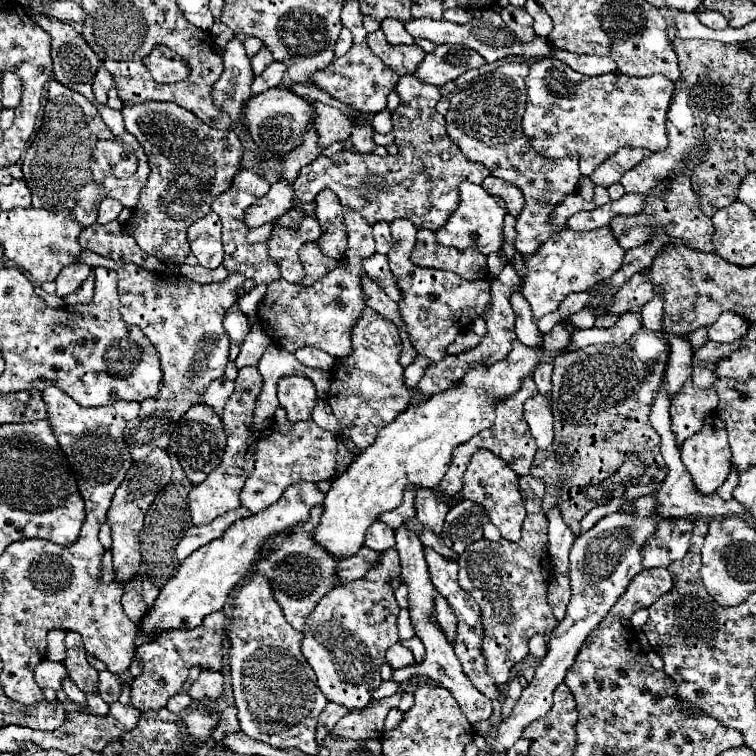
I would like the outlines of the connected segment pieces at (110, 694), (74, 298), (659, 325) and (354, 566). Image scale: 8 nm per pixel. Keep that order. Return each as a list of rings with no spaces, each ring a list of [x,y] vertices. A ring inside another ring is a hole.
[[[101,671],[99,673],[99,695],[103,701],[107,703],[115,703],[121,695],[121,679],[119,675],[111,673],[111,671]]]
[[[93,273],[83,281],[83,285],[69,297],[65,297],[65,303],[67,305],[75,305],[75,303],[91,303],[91,297],[93,297]]]
[[[655,287],[655,297],[649,303],[645,303],[641,313],[643,313],[643,327],[647,327],[649,331],[667,335],[663,329],[663,299],[659,297],[657,287]]]
[[[363,547],[363,551],[359,551],[355,557],[347,557],[339,563],[337,567],[337,575],[339,579],[343,579],[345,583],[347,581],[353,581],[353,579],[359,579],[363,577],[369,569],[373,569],[373,565],[377,565],[381,553],[375,553],[367,547]]]

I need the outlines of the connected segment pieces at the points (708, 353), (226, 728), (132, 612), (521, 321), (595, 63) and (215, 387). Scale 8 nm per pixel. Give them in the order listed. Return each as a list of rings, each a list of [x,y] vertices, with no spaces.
[[[739,339],[735,341],[735,343],[731,343],[731,345],[721,345],[721,343],[713,343],[713,341],[707,341],[699,351],[695,351],[695,357],[699,359],[699,361],[703,361],[703,363],[711,363],[711,365],[715,365],[721,357],[727,357],[731,351],[735,351],[737,347],[739,347]]]
[[[227,707],[223,713],[221,713],[221,721],[215,729],[215,741],[221,743],[223,735],[229,733],[229,731],[239,731],[239,723],[237,723],[237,709],[235,707]]]
[[[131,589],[131,591],[127,591],[123,595],[123,609],[129,615],[129,619],[135,621],[137,625],[139,625],[141,617],[147,613],[147,605],[145,605],[145,601],[141,599],[141,595],[135,589]]]
[[[513,293],[511,303],[513,303],[513,309],[517,313],[514,329],[517,339],[527,347],[539,347],[541,345],[541,335],[539,335],[537,325],[533,323],[533,315],[531,315],[531,309],[529,309],[527,301],[523,299],[521,293]]]
[[[551,49],[551,57],[567,63],[571,69],[583,75],[601,75],[601,73],[611,73],[617,71],[615,61],[611,57],[595,57],[595,55],[573,55],[571,51],[565,49]]]
[[[227,377],[215,379],[215,381],[209,385],[209,389],[203,391],[201,401],[207,403],[209,407],[213,407],[213,411],[221,417],[221,415],[223,415],[223,407],[225,407],[225,403],[227,403],[227,399],[231,397],[233,389],[235,389],[235,383],[233,383],[231,379],[227,379]]]

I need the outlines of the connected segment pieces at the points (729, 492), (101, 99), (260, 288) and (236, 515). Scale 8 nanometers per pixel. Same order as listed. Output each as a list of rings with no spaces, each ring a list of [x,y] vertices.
[[[731,469],[727,481],[717,489],[717,495],[719,495],[721,499],[725,499],[725,501],[733,499],[733,491],[735,491],[735,487],[737,487],[737,481],[739,481],[739,479],[737,479],[737,473]]]
[[[99,67],[97,75],[93,79],[93,95],[95,95],[95,101],[101,103],[101,105],[107,105],[107,93],[109,93],[111,87],[113,87],[113,75],[105,67]]]
[[[258,285],[254,287],[249,293],[239,298],[239,306],[241,311],[248,315],[257,309],[257,305],[263,300],[267,292],[267,285]]]
[[[239,507],[239,509],[235,509],[235,511],[229,511],[229,513],[221,515],[219,519],[211,521],[209,525],[201,525],[201,527],[191,527],[191,529],[187,529],[185,535],[183,535],[183,539],[179,541],[179,545],[177,545],[177,549],[175,549],[177,559],[179,559],[179,561],[185,561],[195,549],[199,549],[201,545],[207,545],[209,541],[217,539],[219,533],[223,533],[233,521],[237,521],[237,519],[241,519],[241,517],[249,517],[249,515],[251,515],[251,513],[247,513],[247,509]]]

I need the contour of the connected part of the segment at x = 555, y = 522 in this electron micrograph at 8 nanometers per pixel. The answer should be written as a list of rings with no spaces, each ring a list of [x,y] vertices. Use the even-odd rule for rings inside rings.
[[[557,505],[555,509],[551,509],[547,517],[549,517],[549,557],[553,571],[569,575],[569,551],[575,541],[575,535],[563,521],[561,509]]]

